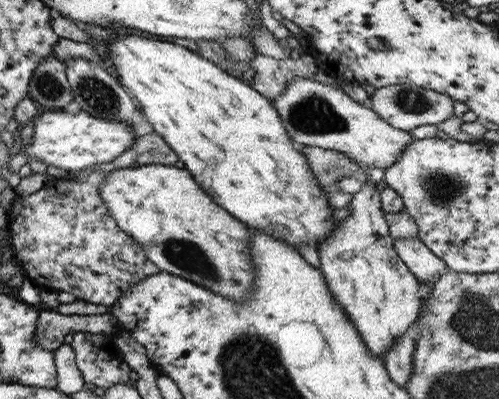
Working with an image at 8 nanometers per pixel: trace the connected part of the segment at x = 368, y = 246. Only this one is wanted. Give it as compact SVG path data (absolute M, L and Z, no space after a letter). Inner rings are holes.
M364 182L347 205L350 213L337 223L337 227L325 241L318 244L317 250L320 273L331 297L347 315L349 322L353 323L367 351L371 351L371 355L375 355L377 359L382 359L389 347L395 343L395 339L399 339L399 335L411 331L422 305L419 293L421 284L395 252L394 239L389 235L387 223L383 219L383 211L380 209L380 185L381 183Z

